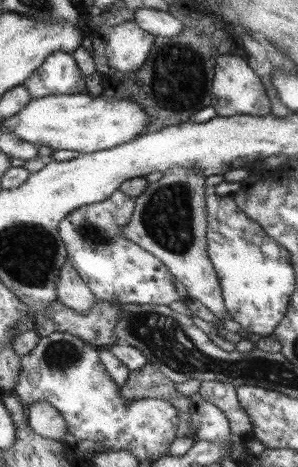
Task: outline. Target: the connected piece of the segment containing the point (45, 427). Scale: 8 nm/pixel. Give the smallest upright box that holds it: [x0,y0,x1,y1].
[26,400,68,441]

